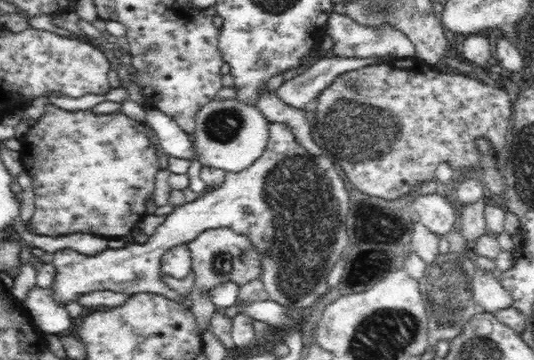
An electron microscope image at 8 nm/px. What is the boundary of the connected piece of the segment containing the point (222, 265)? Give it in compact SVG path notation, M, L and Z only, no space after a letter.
M219 228L204 230L195 240L188 244L191 254L192 269L195 272L194 287L190 292L191 313L197 322L199 332L210 328L210 321L216 312L216 306L211 303L210 293L215 286L224 282L234 282L239 286L249 281L259 279L262 274L260 257L256 253L249 237L235 233L232 229Z

